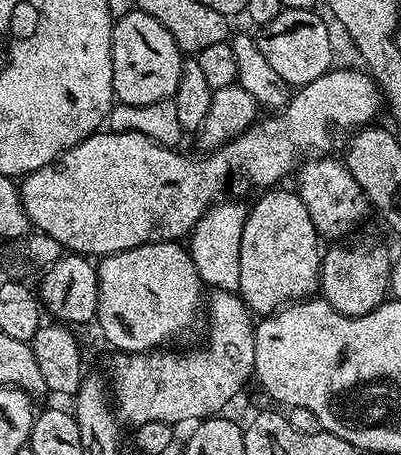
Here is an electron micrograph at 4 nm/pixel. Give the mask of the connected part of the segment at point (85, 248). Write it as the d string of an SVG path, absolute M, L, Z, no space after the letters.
M334 67L328 73L319 75L319 79L315 79L311 83L300 86L290 96L289 102L285 108L277 114L269 115L265 122L254 123L240 133L235 139L231 139L225 145L220 145L218 149L206 152L205 157L200 161L197 157L184 157L183 154L177 153L176 148L168 145L160 145L158 141L153 141L147 135L142 133L115 133L112 131L98 131L90 135L87 139L83 139L75 147L71 147L66 153L61 154L53 164L43 167L34 173L26 173L23 180L20 182L21 201L24 203L25 210L29 215L30 226L36 232L46 233L51 235L51 239L55 239L61 244L62 250L70 253L80 253L90 259L100 259L118 253L119 251L127 251L131 247L139 247L147 244L148 241L175 241L180 242L182 239L188 238L193 232L194 227L199 223L201 216L213 208L214 204L222 200L221 197L225 193L225 188L230 185L237 193L245 193L249 188L257 189L256 191L265 191L270 187L276 186L285 176L292 174L294 170L302 164L302 161L314 153L319 155L329 155L333 150L333 128L349 129L348 131L356 131L364 126L374 124L378 120L377 112L383 109L383 98L381 90L377 87L377 82L369 76L368 72L357 69L340 69Z

